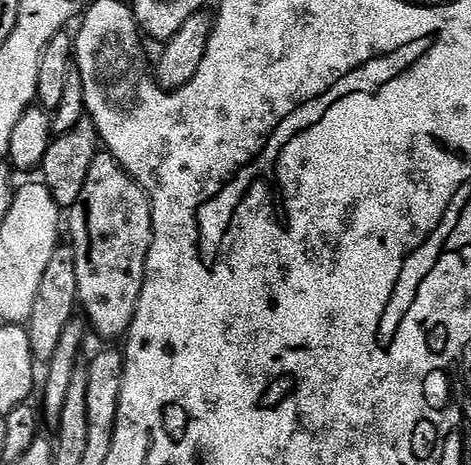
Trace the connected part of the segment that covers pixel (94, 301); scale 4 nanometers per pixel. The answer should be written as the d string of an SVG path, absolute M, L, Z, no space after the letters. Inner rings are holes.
M98 151L83 194L67 212L67 228L73 239L71 259L75 266L77 299L87 321L105 339L117 342L126 335L135 318L139 294L145 281L147 254L153 241L153 215L149 197L108 152Z

